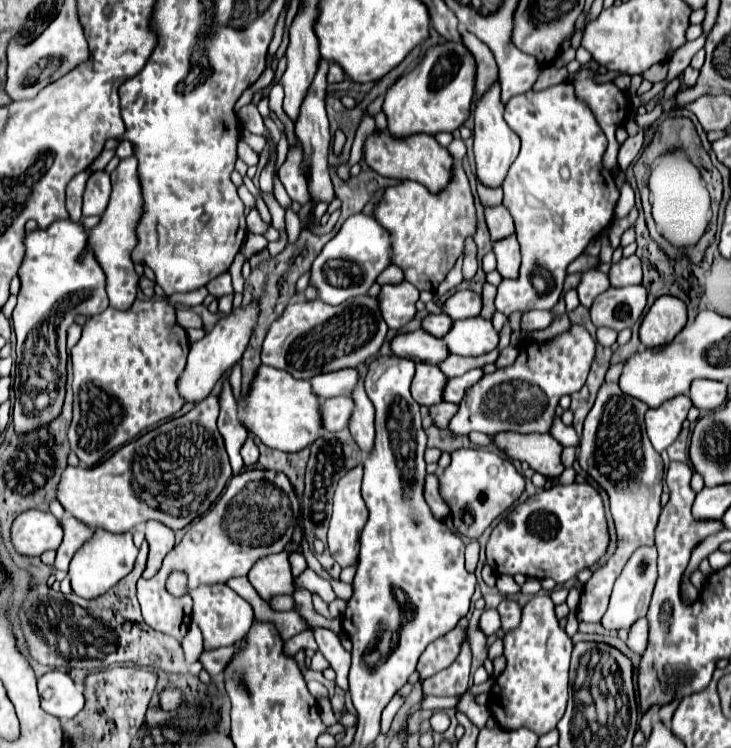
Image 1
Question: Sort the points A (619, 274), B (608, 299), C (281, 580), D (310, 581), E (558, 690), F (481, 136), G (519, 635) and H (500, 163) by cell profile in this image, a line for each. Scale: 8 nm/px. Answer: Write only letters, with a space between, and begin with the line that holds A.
A
B
C
D
E G
F H

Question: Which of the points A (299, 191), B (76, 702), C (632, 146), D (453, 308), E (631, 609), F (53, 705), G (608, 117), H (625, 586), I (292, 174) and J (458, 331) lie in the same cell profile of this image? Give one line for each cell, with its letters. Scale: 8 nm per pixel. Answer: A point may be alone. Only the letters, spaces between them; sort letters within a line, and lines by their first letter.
A I
B F
C
D
E H
G
J

